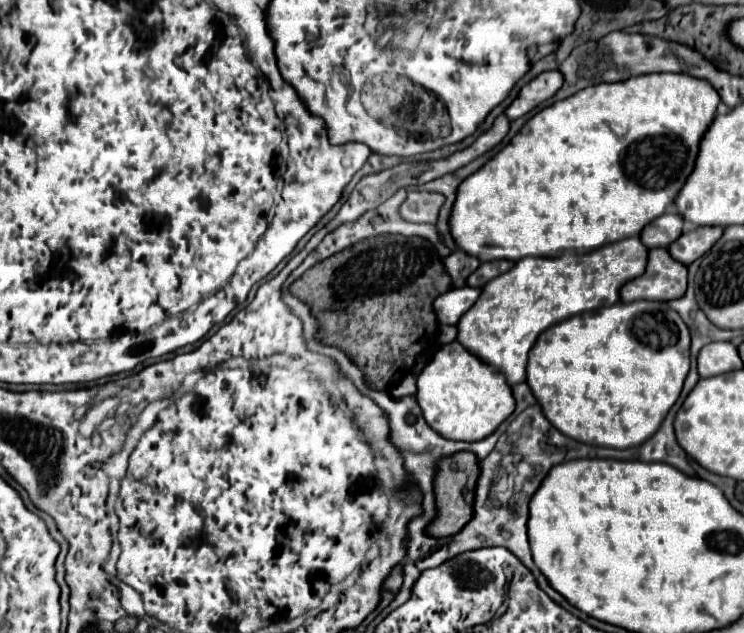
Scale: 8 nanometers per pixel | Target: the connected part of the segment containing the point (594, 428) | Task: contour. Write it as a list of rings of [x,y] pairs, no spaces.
[[[637,300],[637,302],[629,302],[629,304],[613,304],[609,308],[601,308],[595,312],[583,312],[577,314],[573,318],[567,318],[555,326],[551,326],[549,330],[545,330],[535,346],[529,352],[529,364],[527,364],[527,384],[531,386],[537,402],[541,404],[543,412],[547,414],[547,420],[563,434],[567,434],[569,438],[575,438],[579,442],[587,442],[587,444],[595,444],[595,446],[607,446],[607,448],[631,448],[631,446],[639,446],[643,444],[647,438],[651,438],[661,422],[665,420],[667,412],[671,410],[671,406],[677,402],[681,390],[683,390],[683,382],[687,378],[689,372],[689,346],[691,346],[691,336],[689,336],[689,328],[687,324],[679,318],[679,314],[675,310],[671,310],[667,306],[667,302],[649,302],[649,300]]]

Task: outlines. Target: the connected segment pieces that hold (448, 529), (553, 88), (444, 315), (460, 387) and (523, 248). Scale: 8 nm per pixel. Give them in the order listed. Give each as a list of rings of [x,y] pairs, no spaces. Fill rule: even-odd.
[[[459,452],[451,458],[445,458],[439,464],[439,472],[435,476],[435,500],[439,506],[439,518],[427,528],[427,532],[435,538],[439,536],[453,536],[457,534],[471,518],[473,518],[473,498],[475,498],[475,486],[479,478],[479,458],[473,452]]]
[[[549,70],[539,74],[535,80],[531,80],[529,84],[525,84],[519,92],[519,96],[513,100],[513,104],[505,110],[505,114],[515,120],[521,118],[523,114],[531,112],[533,108],[537,108],[541,102],[545,102],[547,98],[551,98],[559,88],[563,86],[563,74],[559,74],[559,70]]]
[[[471,286],[451,288],[445,294],[441,294],[433,302],[439,322],[455,326],[459,322],[459,318],[477,302],[479,294],[481,294],[481,288],[471,288]]]
[[[457,340],[443,344],[417,380],[417,402],[427,424],[451,440],[483,440],[507,420],[515,410],[515,398],[509,382],[481,358],[475,358]]]
[[[645,74],[629,78],[627,82],[615,82],[615,84],[599,84],[587,90],[581,90],[573,94],[571,98],[565,98],[561,102],[555,102],[547,106],[545,110],[537,112],[519,134],[511,138],[511,142],[493,156],[481,170],[477,170],[473,176],[469,176],[457,190],[455,210],[451,212],[451,232],[455,234],[455,242],[459,248],[463,248],[467,254],[475,254],[481,262],[487,260],[521,260],[525,256],[563,256],[563,254],[587,254],[591,250],[597,250],[605,244],[639,236],[641,230],[665,214],[665,210],[673,204],[677,194],[681,192],[683,184],[687,182],[689,174],[695,168],[695,160],[699,154],[699,142],[707,128],[711,126],[715,118],[715,110],[719,106],[721,98],[717,90],[707,82],[699,80],[687,74]]]

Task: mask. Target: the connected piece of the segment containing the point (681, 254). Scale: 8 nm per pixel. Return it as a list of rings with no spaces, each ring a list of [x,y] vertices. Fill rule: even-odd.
[[[721,226],[695,228],[695,230],[689,230],[689,232],[681,234],[681,238],[675,240],[669,246],[669,252],[671,252],[671,256],[675,260],[679,260],[685,266],[689,266],[697,258],[701,258],[721,236],[723,236],[723,228]]]

